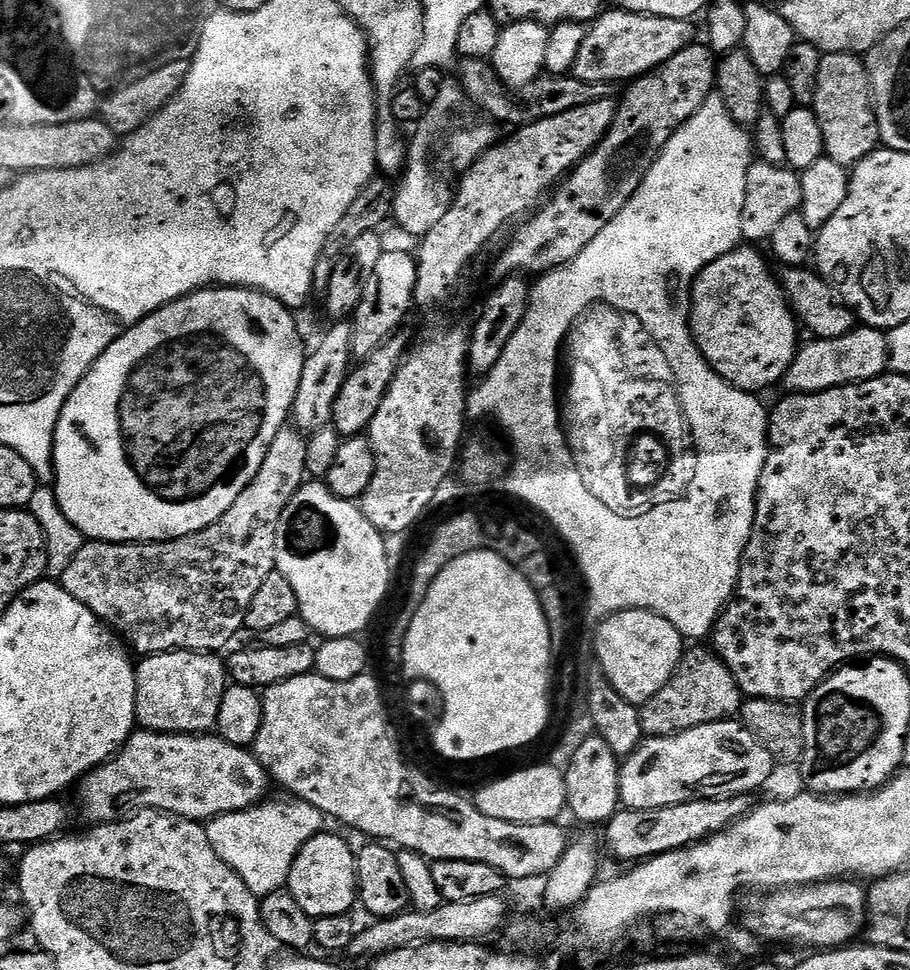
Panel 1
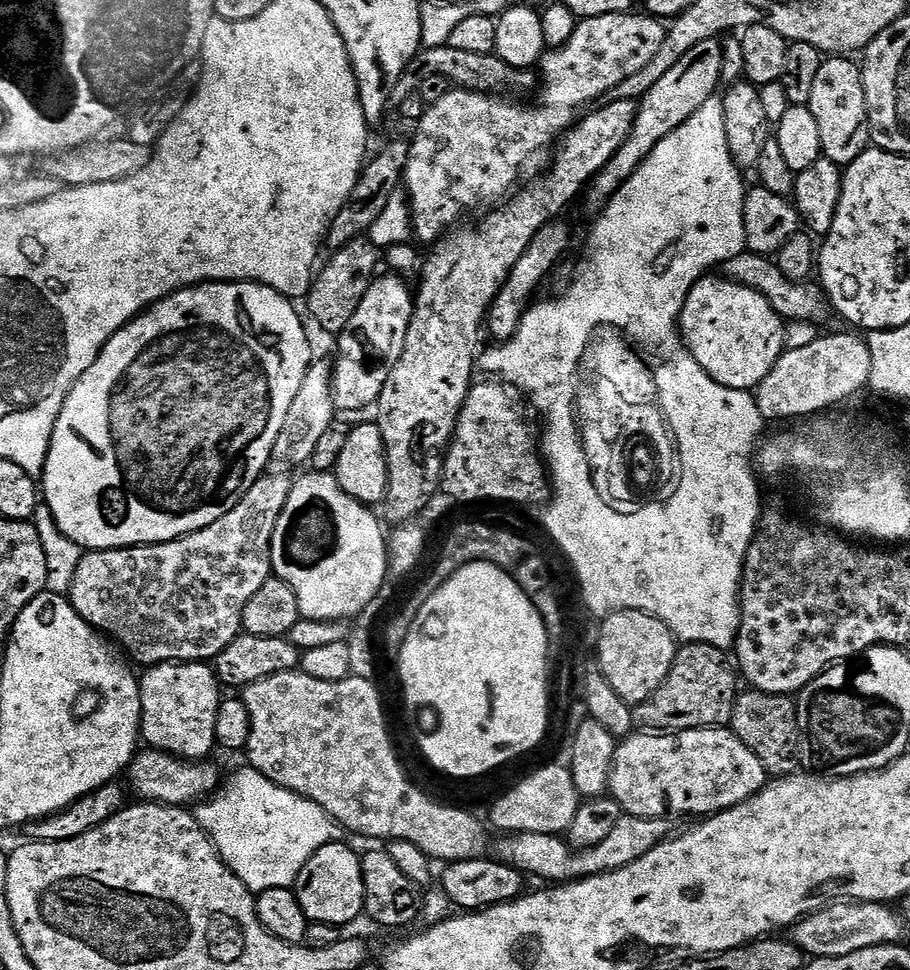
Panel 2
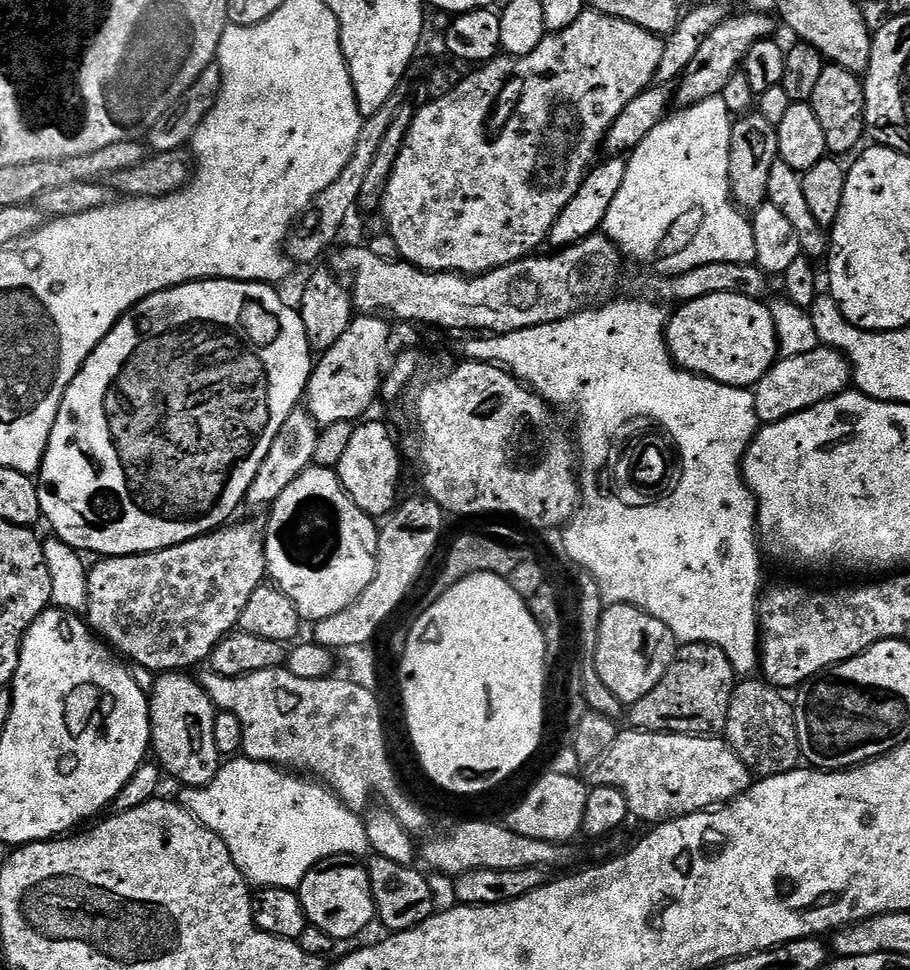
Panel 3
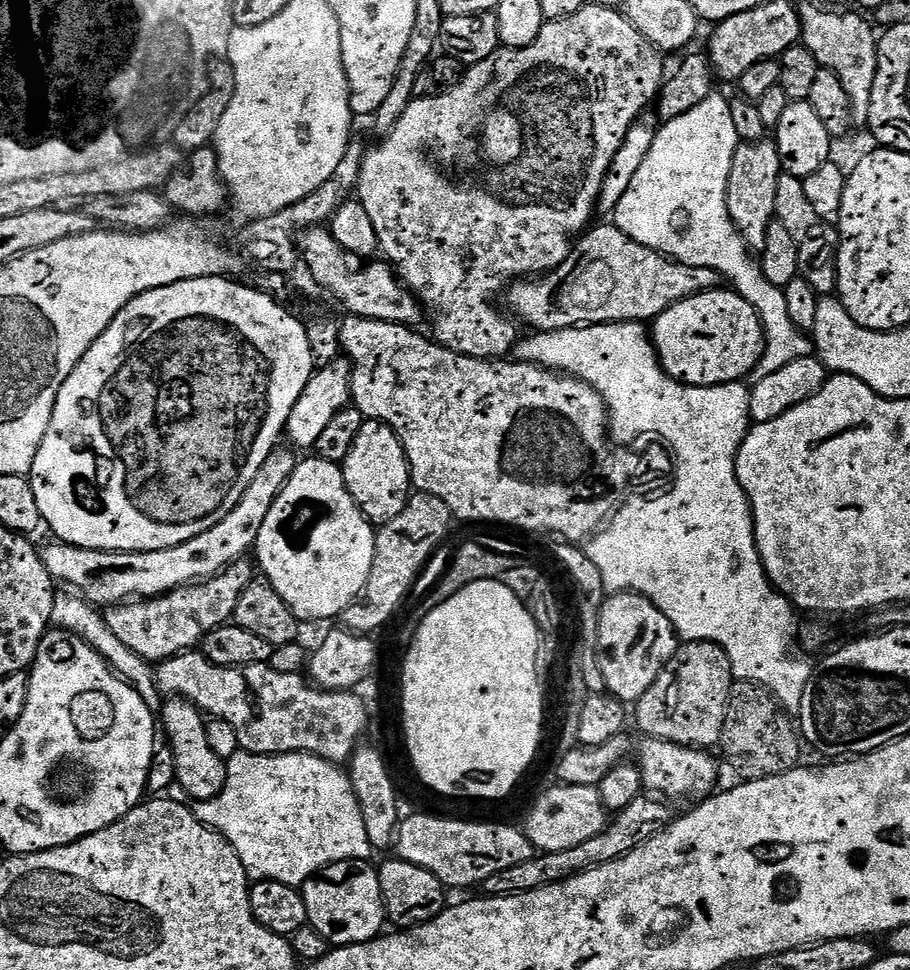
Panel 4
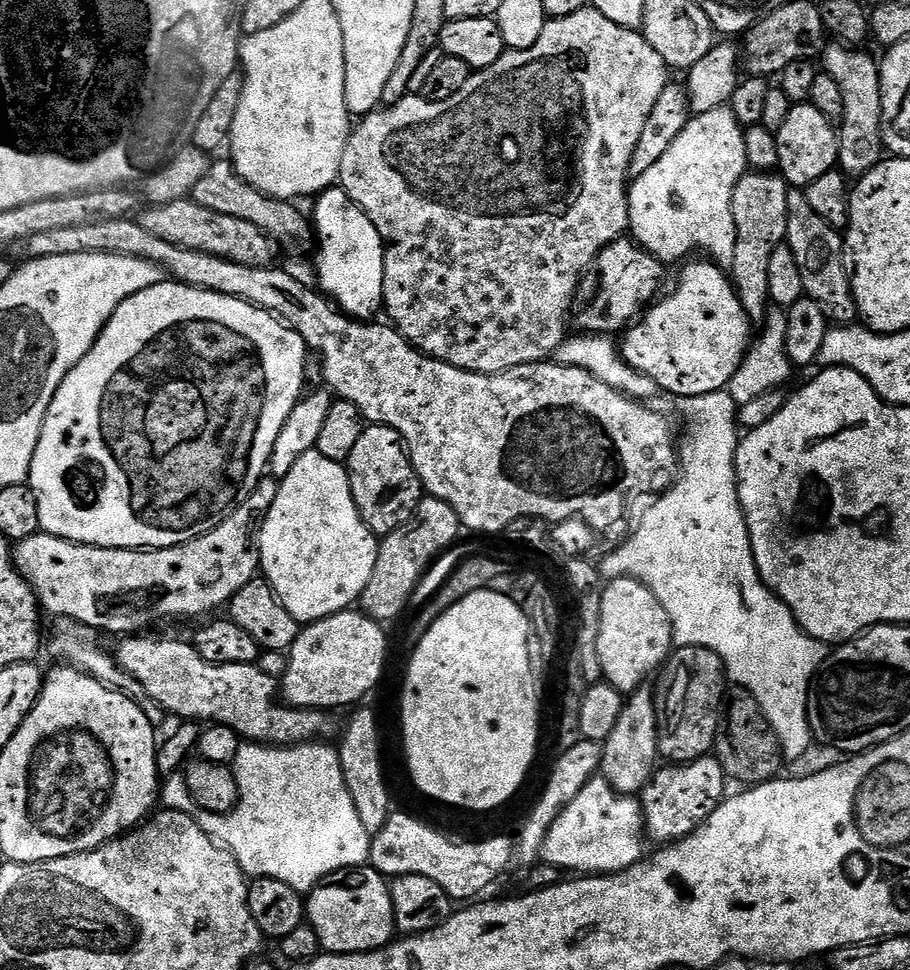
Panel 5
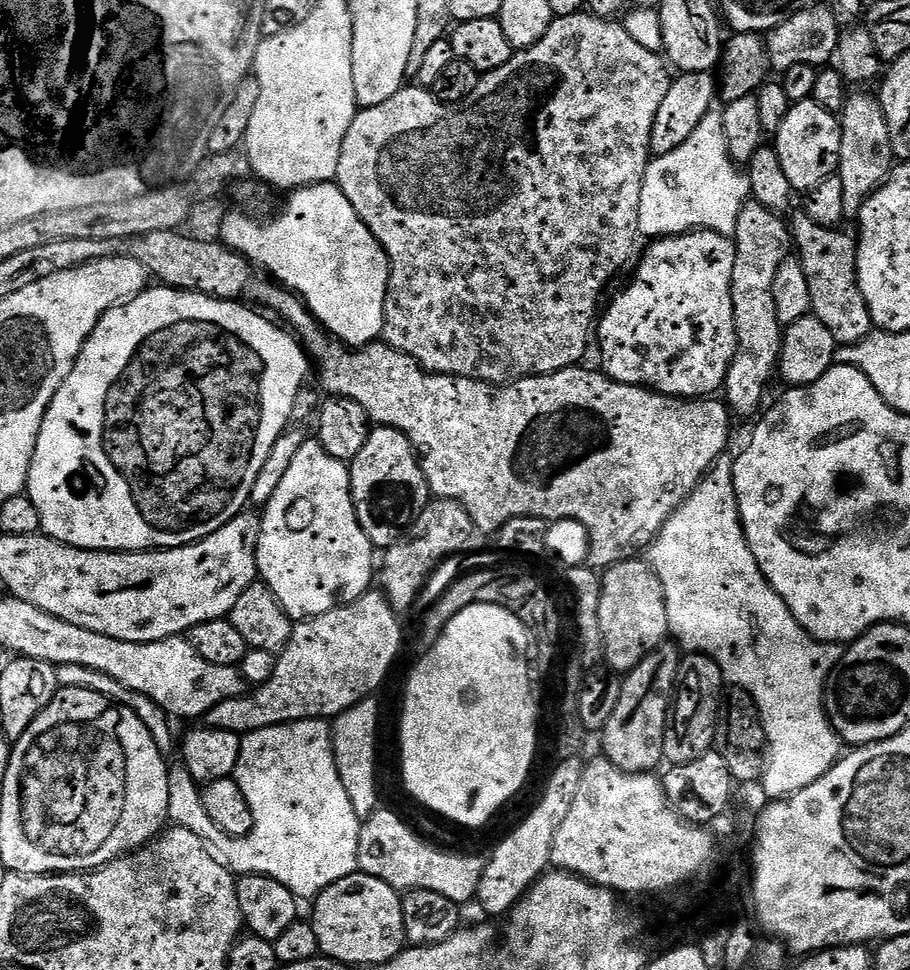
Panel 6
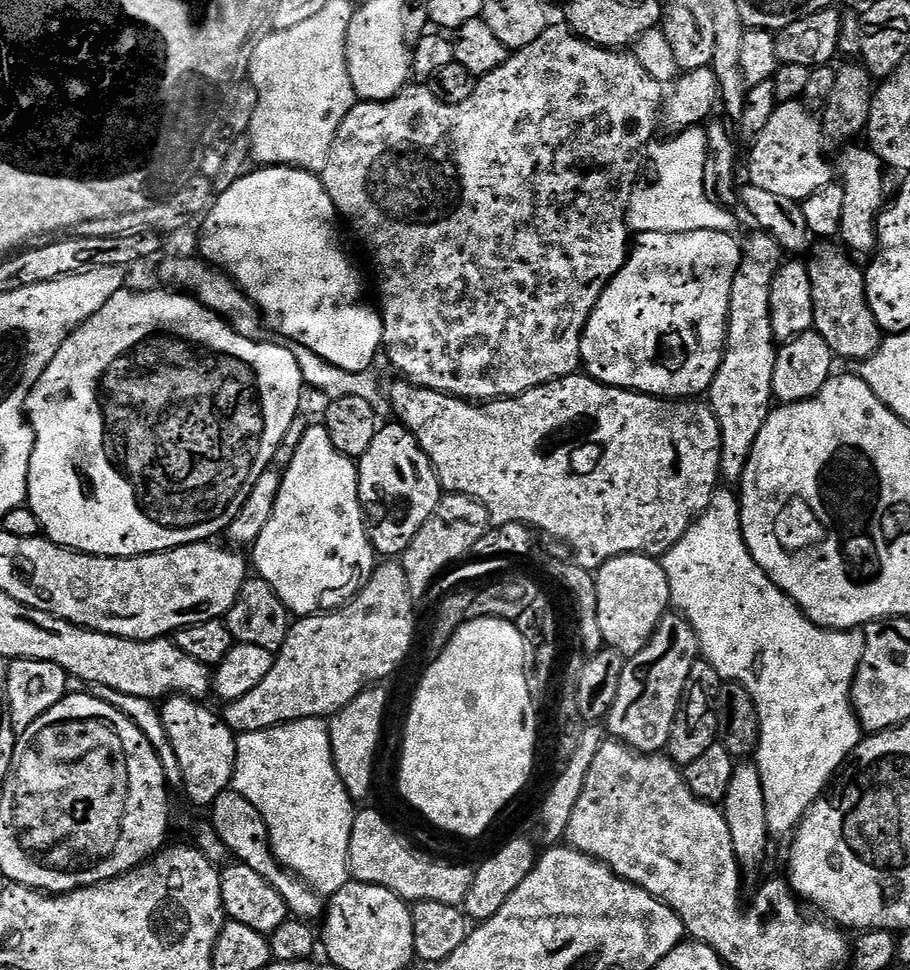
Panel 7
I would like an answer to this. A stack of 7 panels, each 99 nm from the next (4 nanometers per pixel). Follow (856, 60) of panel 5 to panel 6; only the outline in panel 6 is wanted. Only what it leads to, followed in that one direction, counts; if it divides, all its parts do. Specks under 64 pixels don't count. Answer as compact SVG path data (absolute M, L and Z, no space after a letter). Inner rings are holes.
M856 90L848 97L844 104L844 111L839 113L840 133L842 134L842 150L840 151L840 166L838 175L842 178L842 191L844 192L844 215L848 218L859 217L862 206L877 192L885 180L892 174L894 157L892 143L890 142L890 126L886 126L886 114L880 105L879 99L872 96L868 90Z

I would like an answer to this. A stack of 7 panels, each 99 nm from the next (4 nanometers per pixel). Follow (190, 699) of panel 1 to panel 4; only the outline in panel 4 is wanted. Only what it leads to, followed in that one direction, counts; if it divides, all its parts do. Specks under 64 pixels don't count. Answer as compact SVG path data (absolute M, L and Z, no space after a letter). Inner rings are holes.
M169 699L162 708L162 732L163 735L164 732L168 735L166 744L167 747L172 749L174 762L176 763L175 783L180 784L182 790L186 790L189 801L218 798L218 794L222 794L222 786L226 786L226 764L225 761L218 758L218 754L214 754L214 750L210 750L210 742L206 742L206 717L204 713L188 700Z

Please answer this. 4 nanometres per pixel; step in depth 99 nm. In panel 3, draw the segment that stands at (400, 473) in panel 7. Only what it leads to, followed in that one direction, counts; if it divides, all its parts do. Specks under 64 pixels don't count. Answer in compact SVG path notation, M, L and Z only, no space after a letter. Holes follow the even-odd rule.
M371 420L356 424L342 462L338 462L334 471L342 482L344 493L352 499L354 506L358 506L358 510L373 518L387 518L396 511L401 499L400 448L386 425Z

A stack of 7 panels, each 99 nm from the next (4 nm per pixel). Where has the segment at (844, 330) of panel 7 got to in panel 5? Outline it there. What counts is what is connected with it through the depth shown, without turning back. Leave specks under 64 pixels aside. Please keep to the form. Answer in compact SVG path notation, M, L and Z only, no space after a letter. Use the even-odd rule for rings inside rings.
M803 190L788 193L788 213L786 214L786 243L802 270L802 286L805 297L822 306L824 316L836 326L852 326L857 323L856 299L852 293L850 269L846 263L846 240L837 229L814 214L810 202L806 202Z

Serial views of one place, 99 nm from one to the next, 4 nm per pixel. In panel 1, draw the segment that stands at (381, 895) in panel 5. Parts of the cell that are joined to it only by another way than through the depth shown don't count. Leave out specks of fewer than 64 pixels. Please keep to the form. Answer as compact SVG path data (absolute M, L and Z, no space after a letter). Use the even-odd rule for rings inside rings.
M322 830L314 838L310 838L310 842L306 842L302 846L302 850L298 850L298 854L290 866L286 885L286 891L292 895L294 902L298 902L298 906L302 906L302 910L306 910L306 914L313 918L330 914L349 914L353 911L352 907L355 909L358 904L356 852L342 837L335 836L334 833L328 831Z

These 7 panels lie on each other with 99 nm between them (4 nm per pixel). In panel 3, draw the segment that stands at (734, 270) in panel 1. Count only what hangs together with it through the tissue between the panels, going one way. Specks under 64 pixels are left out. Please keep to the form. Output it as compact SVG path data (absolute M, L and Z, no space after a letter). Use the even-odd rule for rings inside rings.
M706 294L706 298L681 304L671 313L666 324L668 353L673 361L685 372L706 376L718 384L729 384L731 388L751 389L771 370L778 360L776 339L778 333L772 317L772 309L767 303L751 300L742 294Z

